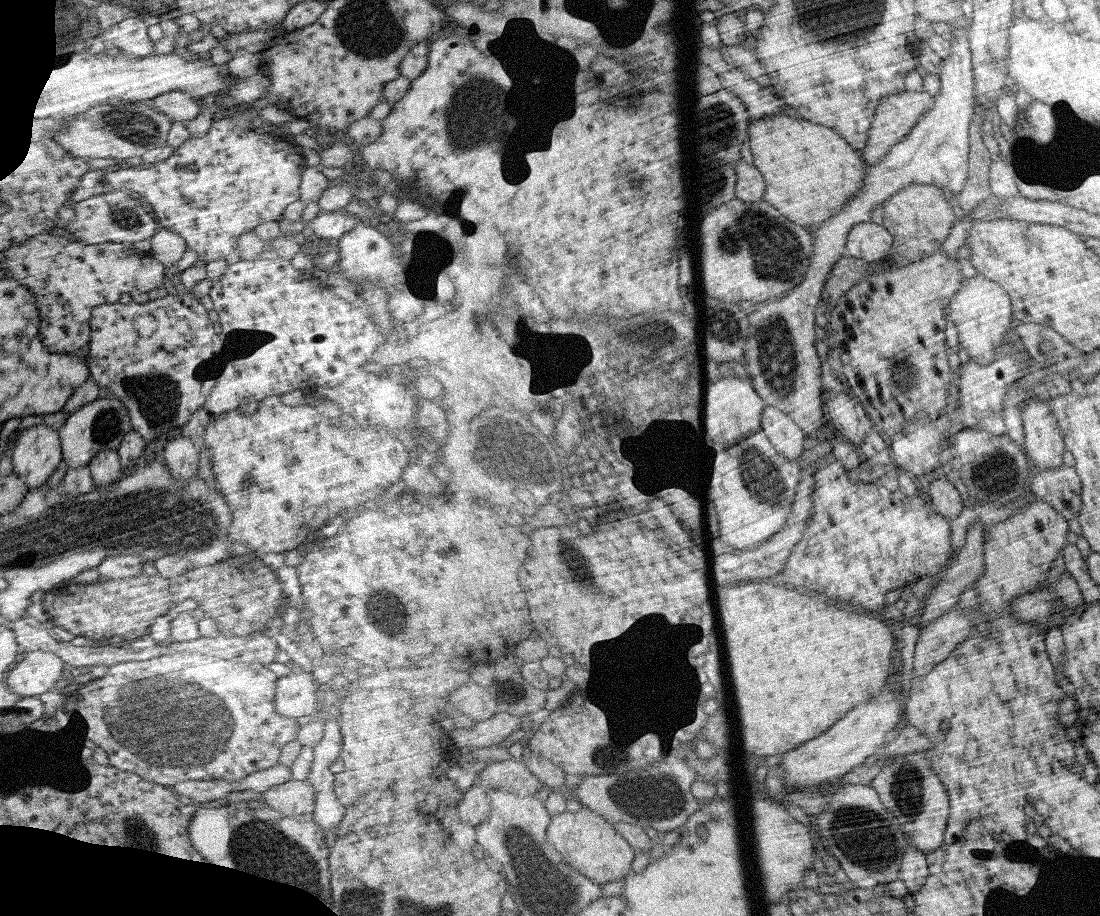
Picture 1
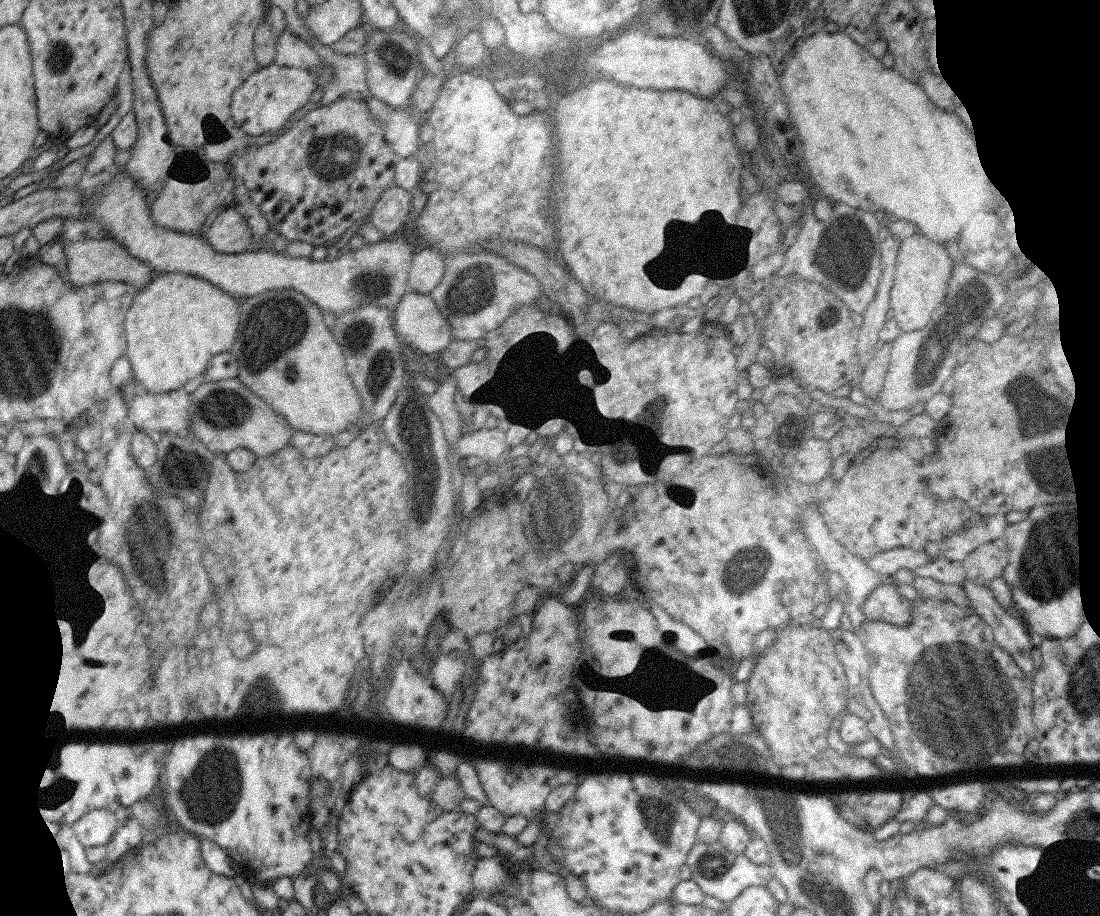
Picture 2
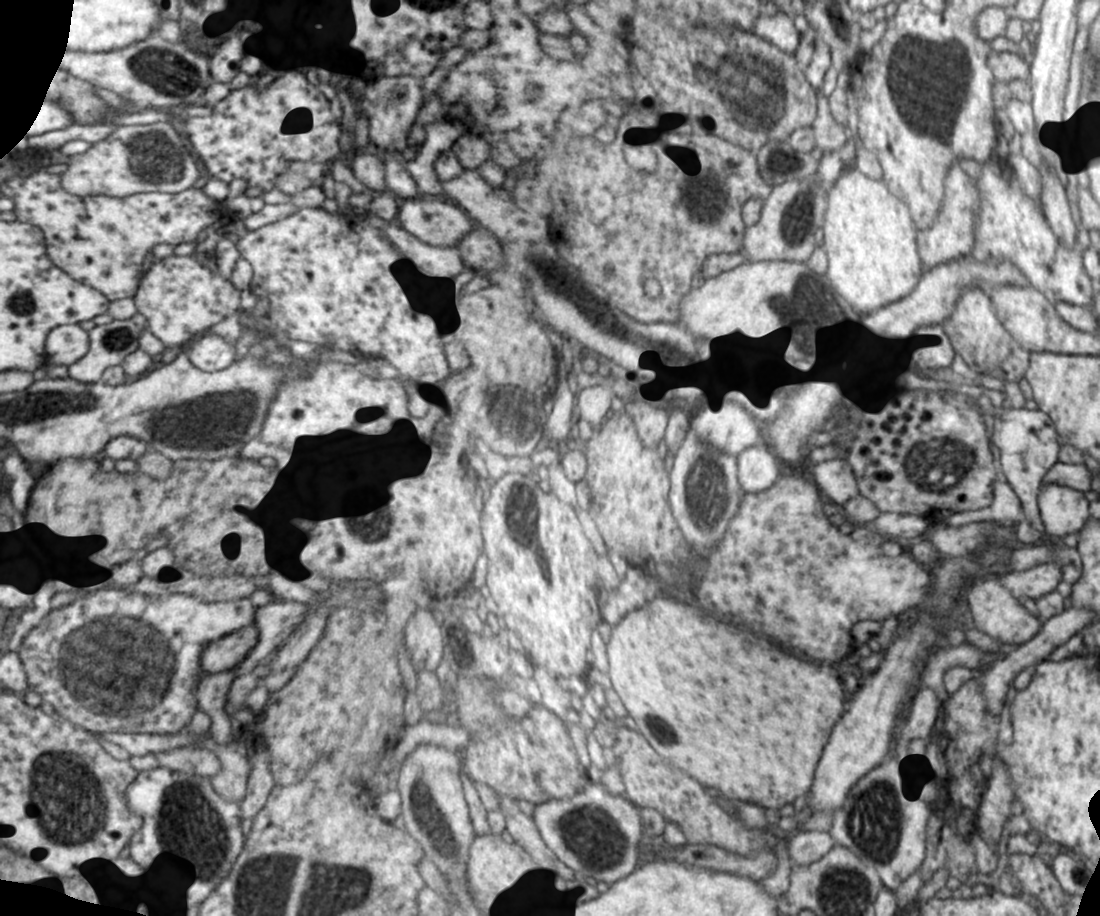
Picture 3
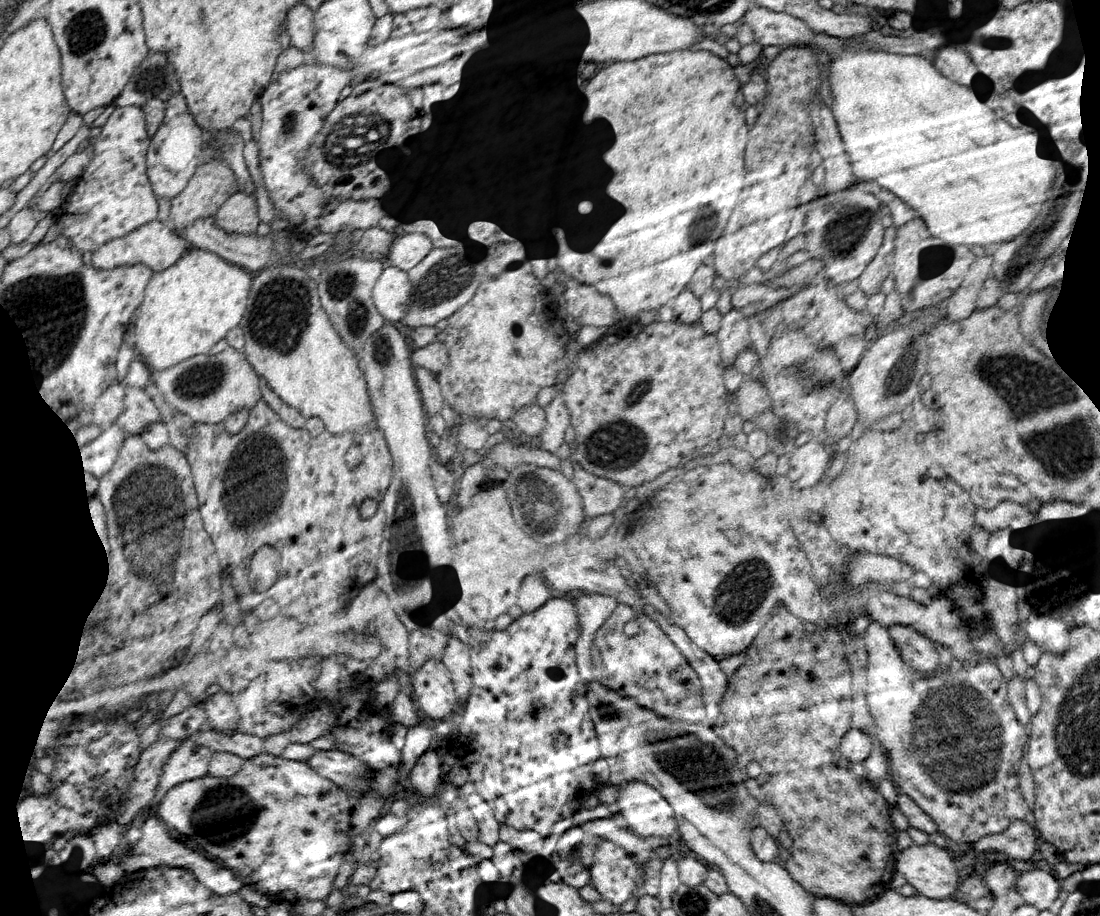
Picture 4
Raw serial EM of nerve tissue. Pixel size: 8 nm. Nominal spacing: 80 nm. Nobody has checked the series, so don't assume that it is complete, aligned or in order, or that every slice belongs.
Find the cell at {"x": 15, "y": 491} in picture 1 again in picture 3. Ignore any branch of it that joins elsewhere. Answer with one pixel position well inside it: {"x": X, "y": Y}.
{"x": 4, "y": 381}

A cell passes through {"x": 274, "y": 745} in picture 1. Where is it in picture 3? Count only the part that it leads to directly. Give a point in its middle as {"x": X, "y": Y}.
{"x": 109, "y": 662}

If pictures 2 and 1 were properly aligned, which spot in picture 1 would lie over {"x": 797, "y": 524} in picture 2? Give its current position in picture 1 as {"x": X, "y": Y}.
{"x": 410, "y": 664}

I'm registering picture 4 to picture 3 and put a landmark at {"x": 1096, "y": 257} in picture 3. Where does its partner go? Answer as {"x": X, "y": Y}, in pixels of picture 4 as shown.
{"x": 98, "y": 114}

